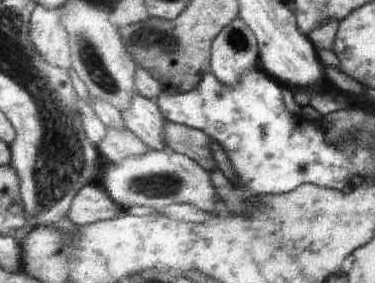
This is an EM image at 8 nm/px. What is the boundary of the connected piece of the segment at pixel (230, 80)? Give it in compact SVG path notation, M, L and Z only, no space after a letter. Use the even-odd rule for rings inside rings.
M235 18L214 39L209 70L223 83L234 85L247 69L261 63L259 51L253 31Z

